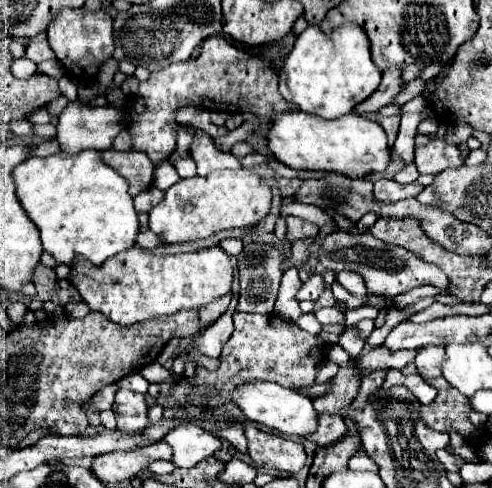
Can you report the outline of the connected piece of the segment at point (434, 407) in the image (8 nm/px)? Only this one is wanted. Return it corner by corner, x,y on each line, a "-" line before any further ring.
448,388
440,390
430,406
422,406
422,420
440,432
454,428
462,436
472,436
474,426
468,420
470,412
472,408
468,408
468,398
456,392
456,388

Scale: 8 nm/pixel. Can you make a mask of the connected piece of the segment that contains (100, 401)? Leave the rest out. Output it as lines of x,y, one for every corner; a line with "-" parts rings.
108,384
108,386
102,388
98,394
94,394
92,400
94,400
96,408
98,408
98,410
108,410
108,408
112,406
112,402
114,402
116,390
118,390
118,384

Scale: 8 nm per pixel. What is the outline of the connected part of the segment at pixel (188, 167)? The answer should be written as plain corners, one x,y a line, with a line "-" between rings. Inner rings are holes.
178,158
178,162
176,162
176,170
178,170
180,178
188,178
188,176
194,176
194,174
196,174
196,166
194,166
194,160
192,160
192,158

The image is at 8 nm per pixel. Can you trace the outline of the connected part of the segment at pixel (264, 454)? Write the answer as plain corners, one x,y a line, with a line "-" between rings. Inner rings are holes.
246,422
244,432
248,438
248,454
254,464
286,472
298,472
306,464
306,452
300,442
262,432
252,422

